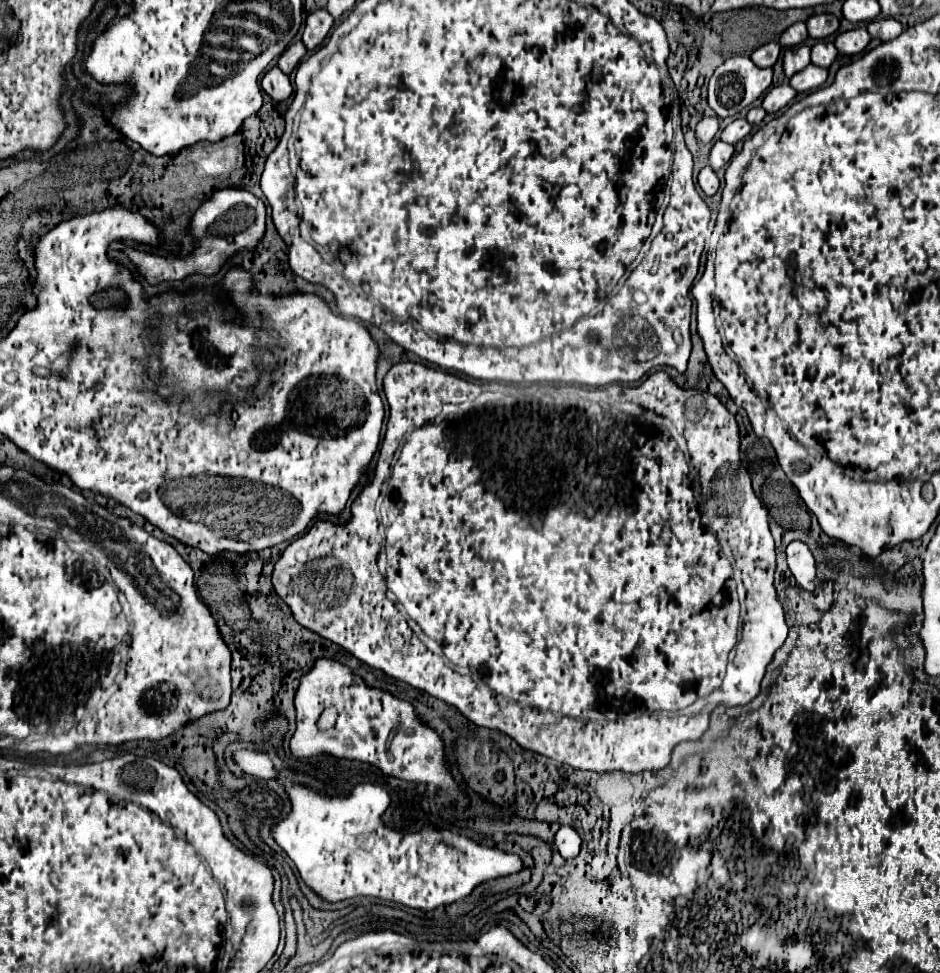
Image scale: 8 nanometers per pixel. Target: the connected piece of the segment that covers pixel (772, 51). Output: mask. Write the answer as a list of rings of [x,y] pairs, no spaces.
[[[768,43],[768,45],[762,45],[758,47],[750,59],[754,61],[754,65],[758,67],[774,67],[774,63],[778,61],[778,55],[780,55],[780,45],[778,43]]]

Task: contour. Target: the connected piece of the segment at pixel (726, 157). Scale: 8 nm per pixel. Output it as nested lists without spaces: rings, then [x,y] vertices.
[[[716,141],[712,151],[710,151],[710,167],[714,171],[718,171],[720,167],[724,167],[732,159],[732,155],[734,155],[734,147],[732,145],[728,145],[724,141]]]

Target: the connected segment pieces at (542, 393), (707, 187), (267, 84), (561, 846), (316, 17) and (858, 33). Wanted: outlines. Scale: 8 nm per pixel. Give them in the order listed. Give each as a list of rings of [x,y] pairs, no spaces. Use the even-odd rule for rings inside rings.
[[[406,361],[406,362],[402,362],[402,363],[396,363],[396,365],[394,365],[394,367],[392,367],[392,369],[390,369],[390,371],[388,371],[388,373],[386,373],[386,377],[384,377],[384,393],[386,393],[386,399],[388,399],[388,405],[390,405],[390,419],[388,419],[388,431],[386,431],[386,435],[384,435],[384,441],[382,441],[382,445],[380,445],[380,457],[378,457],[378,465],[376,465],[376,469],[374,469],[374,475],[372,475],[372,479],[370,479],[370,481],[368,481],[368,485],[366,485],[366,487],[364,487],[364,489],[362,489],[362,491],[360,491],[360,495],[358,495],[358,497],[356,497],[356,499],[354,499],[354,503],[352,503],[352,509],[350,509],[350,521],[348,521],[348,523],[344,523],[344,525],[340,525],[340,523],[332,523],[332,521],[324,521],[324,519],[318,519],[318,521],[316,521],[316,523],[314,523],[314,525],[312,525],[312,527],[310,527],[310,529],[308,529],[308,531],[306,531],[306,533],[304,533],[304,535],[302,535],[302,537],[298,537],[298,539],[294,539],[294,541],[292,541],[292,543],[290,543],[290,545],[288,545],[288,547],[286,547],[286,549],[284,549],[284,553],[282,553],[282,557],[280,557],[280,559],[278,559],[278,561],[276,561],[276,565],[274,565],[274,571],[272,571],[272,585],[274,585],[274,591],[276,591],[276,593],[278,593],[278,597],[280,597],[280,599],[284,599],[284,601],[286,601],[286,605],[288,605],[288,607],[290,607],[290,609],[292,609],[292,613],[294,613],[294,619],[296,619],[296,621],[298,621],[298,623],[300,623],[300,625],[304,625],[304,627],[306,627],[306,629],[310,629],[310,631],[314,631],[314,633],[318,633],[318,635],[320,635],[320,637],[324,637],[324,639],[328,639],[328,641],[332,641],[332,643],[336,643],[336,645],[340,645],[340,647],[344,647],[344,649],[346,649],[346,651],[348,651],[348,653],[352,653],[352,655],[354,655],[354,657],[356,657],[356,659],[360,659],[360,661],[362,661],[362,663],[366,663],[366,665],[370,665],[370,667],[374,667],[374,669],[380,669],[380,671],[384,671],[384,673],[386,673],[386,675],[388,675],[388,677],[392,677],[392,679],[398,679],[398,681],[404,681],[404,683],[408,683],[408,685],[412,685],[412,687],[416,687],[416,689],[422,689],[422,691],[426,691],[426,693],[430,693],[430,695],[432,695],[432,697],[436,697],[436,699],[442,699],[442,701],[446,701],[446,703],[448,703],[448,705],[454,705],[454,707],[456,707],[456,709],[458,709],[458,711],[460,711],[460,713],[464,713],[464,717],[466,717],[466,719],[470,719],[470,721],[472,721],[472,723],[476,723],[476,725],[480,725],[480,727],[486,727],[486,729],[498,729],[498,731],[502,731],[502,733],[506,733],[506,735],[508,735],[508,737],[512,737],[512,739],[514,739],[514,741],[516,741],[516,743],[518,743],[518,745],[520,745],[520,747],[522,747],[522,749],[528,749],[528,751],[534,751],[534,753],[540,753],[540,755],[546,755],[546,757],[550,757],[550,759],[556,759],[556,761],[560,761],[560,763],[566,763],[566,765],[570,765],[570,767],[574,767],[574,769],[582,769],[582,771],[594,771],[594,773],[606,773],[606,771],[624,771],[624,773],[640,773],[640,771],[648,771],[648,769],[650,769],[650,771],[658,771],[658,769],[664,769],[664,767],[666,767],[666,765],[668,765],[668,763],[670,763],[670,755],[672,755],[672,749],[674,749],[674,747],[676,747],[676,745],[678,745],[678,743],[682,743],[682,741],[696,741],[696,739],[698,739],[698,737],[702,737],[702,733],[704,733],[704,731],[706,731],[706,727],[708,727],[708,717],[710,717],[710,713],[712,713],[712,711],[714,711],[714,707],[716,707],[716,705],[718,705],[718,703],[724,703],[724,705],[726,705],[726,707],[736,707],[736,705],[746,705],[746,703],[750,703],[750,701],[752,701],[752,699],[754,699],[754,697],[756,697],[756,695],[758,695],[758,693],[760,693],[760,681],[762,681],[762,677],[764,677],[764,673],[766,673],[766,665],[768,665],[768,663],[770,663],[770,661],[772,661],[772,657],[774,657],[774,653],[776,653],[776,649],[778,649],[778,647],[782,647],[782,643],[784,643],[784,641],[786,641],[786,637],[788,637],[788,625],[786,625],[786,621],[784,621],[784,607],[782,607],[782,603],[780,603],[780,601],[778,601],[778,595],[776,595],[776,589],[774,589],[774,571],[776,571],[776,551],[774,551],[774,539],[772,539],[772,533],[770,533],[770,525],[768,525],[768,511],[766,511],[766,509],[764,509],[764,505],[762,505],[762,501],[760,501],[760,499],[758,499],[758,497],[756,497],[756,495],[754,495],[754,489],[752,489],[752,483],[750,483],[750,473],[748,473],[748,471],[746,471],[746,469],[744,469],[744,467],[742,467],[742,459],[740,459],[740,433],[738,433],[738,423],[736,423],[736,417],[734,417],[734,415],[732,415],[732,413],[730,413],[730,411],[728,411],[728,409],[726,409],[726,407],[724,407],[724,405],[722,405],[722,403],[720,403],[720,399],[718,399],[718,397],[716,397],[716,395],[712,395],[712,393],[706,393],[706,391],[700,391],[700,389],[684,389],[684,387],[680,387],[680,385],[678,385],[678,383],[674,383],[674,379],[672,379],[672,377],[670,377],[670,375],[668,375],[668,373],[666,373],[666,371],[656,371],[656,373],[652,373],[652,375],[650,375],[650,377],[648,377],[648,379],[646,379],[646,381],[644,381],[644,383],[642,383],[642,385],[638,385],[638,387],[624,387],[624,385],[610,385],[610,387],[604,387],[604,389],[584,389],[584,387],[572,387],[572,385],[568,385],[568,387],[554,387],[554,386],[557,386],[557,385],[563,385],[563,384],[564,384],[564,383],[517,383],[517,384],[521,384],[521,387],[514,387],[514,385],[504,385],[504,383],[488,383],[488,385],[484,385],[484,383],[482,383],[482,385],[474,385],[474,383],[468,383],[468,381],[464,381],[464,379],[460,379],[460,376],[459,376],[459,375],[457,375],[457,374],[453,374],[453,373],[450,373],[450,372],[446,372],[446,371],[443,371],[443,370],[441,370],[441,369],[430,369],[430,367],[426,367],[426,365],[422,365],[422,363],[420,363],[420,362],[416,362],[416,363],[415,363],[415,362],[410,362],[410,361]],[[462,401],[468,401],[468,405],[450,405],[450,407],[448,407],[448,409],[442,409],[442,407],[444,407],[444,405],[446,405],[446,403],[462,403]],[[648,411],[650,411],[650,413],[654,413],[654,415],[660,415],[660,417],[670,417],[670,419],[672,419],[672,423],[674,423],[674,425],[676,425],[676,429],[684,429],[684,437],[686,437],[686,441],[688,441],[688,453],[690,453],[690,463],[692,463],[692,465],[694,465],[694,467],[696,467],[696,469],[698,469],[698,471],[700,471],[700,485],[702,485],[702,497],[704,497],[704,501],[706,501],[706,507],[708,507],[708,509],[706,509],[706,511],[702,511],[702,509],[700,509],[700,489],[696,489],[696,479],[694,479],[694,477],[690,477],[690,465],[688,465],[688,461],[686,461],[686,457],[684,457],[684,453],[680,453],[680,449],[678,449],[678,443],[676,443],[676,441],[674,441],[674,439],[672,439],[672,435],[670,435],[670,431],[668,431],[668,429],[666,429],[666,427],[662,427],[662,425],[660,425],[660,427],[658,427],[658,425],[656,425],[656,423],[650,423],[650,421],[646,421],[646,413],[648,413]],[[402,441],[404,441],[404,447],[402,447],[402,451],[400,451],[400,459],[398,459],[398,461],[396,461],[396,465],[394,465],[394,467],[392,467],[392,477],[390,477],[390,475],[391,475],[391,462],[392,462],[392,457],[394,457],[394,453],[396,453],[396,449],[398,449],[398,447],[400,447],[400,445],[402,445]],[[389,477],[390,477],[390,481],[388,481],[388,485],[390,485],[390,495],[388,495],[388,501],[386,501],[386,503],[382,503],[382,507],[380,507],[380,515],[382,515],[382,525],[384,525],[384,527],[386,527],[386,559],[388,559],[388,563],[386,563],[386,579],[384,579],[384,577],[382,577],[382,575],[380,575],[380,571],[378,571],[378,565],[376,565],[376,559],[378,559],[378,551],[380,551],[380,543],[378,543],[378,537],[376,537],[376,533],[378,533],[378,519],[376,519],[376,513],[374,513],[374,503],[376,503],[376,499],[378,499],[378,495],[380,495],[380,491],[381,491],[381,488],[380,488],[380,485],[382,485],[382,481],[384,481],[384,479],[388,479],[388,478],[389,478]],[[723,544],[728,544],[728,545],[730,545],[730,549],[731,549],[731,547],[732,547],[732,549],[731,549],[731,551],[734,551],[734,554],[733,554],[733,552],[732,552],[732,557],[728,557],[728,556],[727,556],[727,555],[724,555],[724,551],[723,551],[723,549],[722,549],[722,545],[723,545]],[[734,569],[737,569],[737,570],[738,570],[738,571],[739,571],[739,572],[740,572],[740,573],[741,573],[741,571],[742,571],[742,574],[741,574],[741,577],[742,577],[742,579],[744,579],[744,585],[746,585],[746,591],[748,591],[748,595],[746,595],[746,604],[745,604],[745,602],[744,602],[744,601],[743,601],[743,602],[742,602],[742,603],[741,603],[741,602],[740,602],[740,601],[738,601],[738,599],[739,599],[739,597],[738,597],[738,593],[737,593],[737,583],[736,583],[736,581],[735,581],[735,579],[734,579]],[[388,589],[390,589],[390,591],[392,591],[392,593],[394,593],[394,595],[398,595],[398,603],[400,603],[400,605],[402,605],[402,607],[404,607],[404,611],[406,611],[406,613],[408,613],[408,617],[410,617],[410,619],[412,619],[412,621],[414,621],[414,623],[416,623],[416,625],[418,625],[418,627],[420,627],[420,631],[422,631],[422,633],[424,633],[424,635],[428,635],[428,637],[430,637],[430,639],[434,639],[434,641],[436,641],[436,643],[438,643],[438,645],[440,645],[440,647],[442,647],[442,655],[436,655],[436,653],[432,653],[432,651],[430,651],[430,649],[428,649],[428,647],[426,647],[426,645],[424,645],[424,643],[422,643],[422,641],[420,641],[420,637],[418,637],[418,635],[416,635],[416,633],[414,633],[414,629],[412,629],[412,627],[410,627],[410,625],[408,625],[408,621],[406,621],[406,615],[404,615],[404,611],[402,611],[402,609],[400,609],[400,605],[396,605],[396,603],[392,603],[392,601],[390,601],[390,599],[388,599],[388,597],[386,597],[386,591],[388,591]],[[737,645],[738,645],[738,653],[736,653],[736,659],[734,659],[734,661],[732,661],[732,663],[729,663],[729,662],[728,662],[728,655],[730,655],[730,651],[732,651],[732,650],[733,650],[733,649],[734,649],[734,648],[735,648],[735,650],[736,650],[736,648],[737,648]],[[712,691],[716,691],[716,693],[718,693],[718,695],[716,695],[716,693],[714,693],[714,703],[708,703],[708,705],[707,705],[707,701],[706,701],[706,707],[704,707],[704,709],[703,709],[703,706],[702,706],[702,707],[700,707],[700,708],[702,708],[702,709],[699,709],[699,706],[698,706],[698,702],[700,702],[700,701],[701,701],[701,700],[703,700],[703,699],[704,699],[704,700],[707,700],[707,696],[706,696],[706,695],[708,695],[708,693],[712,693]]]
[[[704,167],[704,169],[700,171],[700,175],[698,175],[698,185],[700,185],[700,189],[702,189],[708,197],[712,197],[712,195],[718,191],[720,181],[718,181],[716,173],[714,173],[710,167]]]
[[[278,67],[270,69],[262,79],[264,93],[274,101],[286,101],[292,95],[292,85],[288,75],[284,75]]]
[[[562,825],[556,833],[556,839],[554,839],[554,847],[560,851],[560,855],[564,859],[574,859],[578,853],[580,853],[580,845],[582,845],[582,839],[580,835],[576,833],[574,827],[568,827],[568,825]]]
[[[320,9],[320,11],[314,11],[308,15],[306,19],[306,29],[302,33],[302,43],[308,51],[314,51],[328,35],[330,27],[334,25],[334,19],[330,17],[328,11]]]
[[[860,27],[860,29],[852,29],[852,31],[846,31],[846,33],[840,33],[836,37],[834,45],[844,55],[858,55],[858,53],[862,53],[868,47],[870,41],[872,41],[870,33]]]

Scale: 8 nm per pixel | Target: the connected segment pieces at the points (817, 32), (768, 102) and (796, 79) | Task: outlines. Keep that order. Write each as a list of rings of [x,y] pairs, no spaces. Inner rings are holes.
[[[822,13],[822,15],[814,15],[808,19],[808,33],[814,39],[826,39],[834,35],[838,27],[840,27],[840,19],[832,13]]]
[[[778,85],[778,87],[774,87],[774,89],[768,91],[768,95],[762,101],[762,107],[768,113],[776,113],[782,107],[786,107],[794,97],[796,97],[796,91],[790,85]]]
[[[808,65],[806,69],[802,69],[800,73],[796,73],[796,75],[790,79],[790,85],[792,85],[798,93],[808,93],[808,91],[812,91],[812,89],[818,89],[826,79],[828,79],[828,69],[816,67],[816,65]]]

